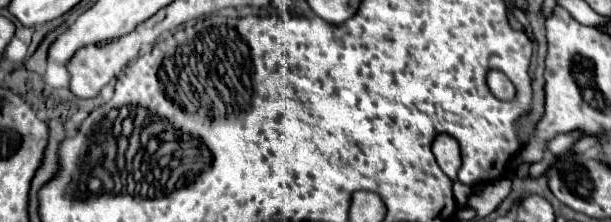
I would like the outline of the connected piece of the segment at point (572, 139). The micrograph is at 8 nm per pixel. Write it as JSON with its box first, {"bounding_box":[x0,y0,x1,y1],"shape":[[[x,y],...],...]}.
{"bounding_box":[547,130,584,155],"shape":[[[572,130],[566,134],[559,134],[548,142],[547,150],[554,155],[565,154],[582,136],[584,136],[582,130]]]}

